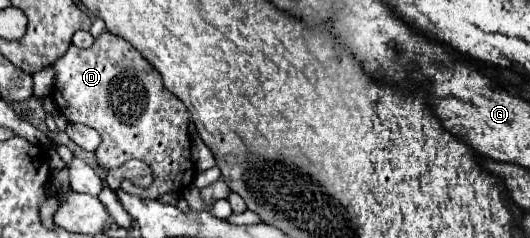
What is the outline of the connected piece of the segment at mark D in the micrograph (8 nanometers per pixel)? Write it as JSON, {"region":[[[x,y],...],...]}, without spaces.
{"region":[[[101,34],[89,50],[69,46],[67,54],[53,64],[57,84],[53,100],[69,122],[95,128],[102,141],[95,152],[103,168],[119,168],[127,160],[143,160],[153,172],[153,184],[139,188],[121,182],[121,190],[141,198],[159,198],[193,184],[197,170],[191,162],[191,136],[187,132],[189,112],[183,102],[165,90],[161,74],[123,38]]]}

